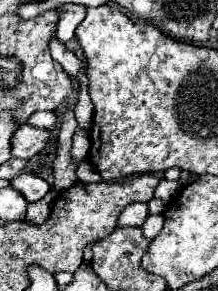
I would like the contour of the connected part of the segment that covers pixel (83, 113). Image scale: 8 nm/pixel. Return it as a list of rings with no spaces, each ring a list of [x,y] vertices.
[[[87,76],[79,84],[79,98],[77,98],[77,106],[75,106],[75,118],[77,118],[79,128],[91,128],[93,104],[91,104],[89,94],[87,94]]]

